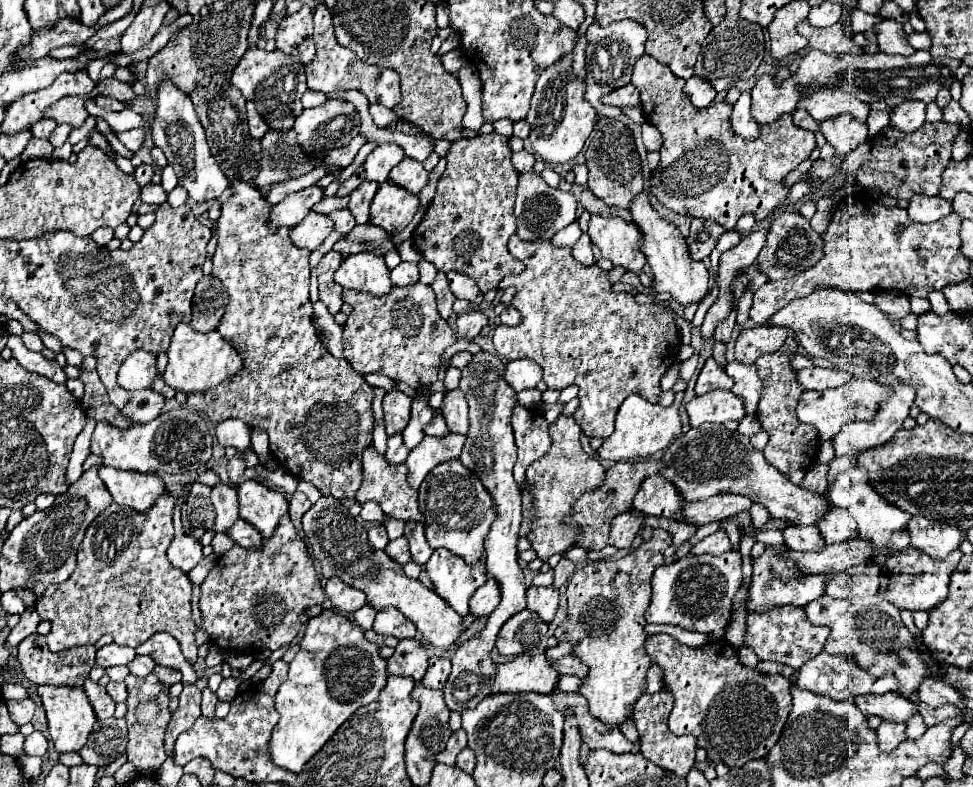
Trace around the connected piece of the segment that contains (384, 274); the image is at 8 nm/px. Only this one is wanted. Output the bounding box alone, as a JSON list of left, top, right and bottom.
[334,252,390,296]

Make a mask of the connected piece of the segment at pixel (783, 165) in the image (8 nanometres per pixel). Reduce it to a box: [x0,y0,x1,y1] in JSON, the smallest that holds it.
[632,54,816,230]

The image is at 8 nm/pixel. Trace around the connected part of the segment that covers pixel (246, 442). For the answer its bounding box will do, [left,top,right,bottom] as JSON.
[216,420,252,452]

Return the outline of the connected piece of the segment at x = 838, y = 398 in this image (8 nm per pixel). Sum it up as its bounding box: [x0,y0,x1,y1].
[796,378,888,440]

